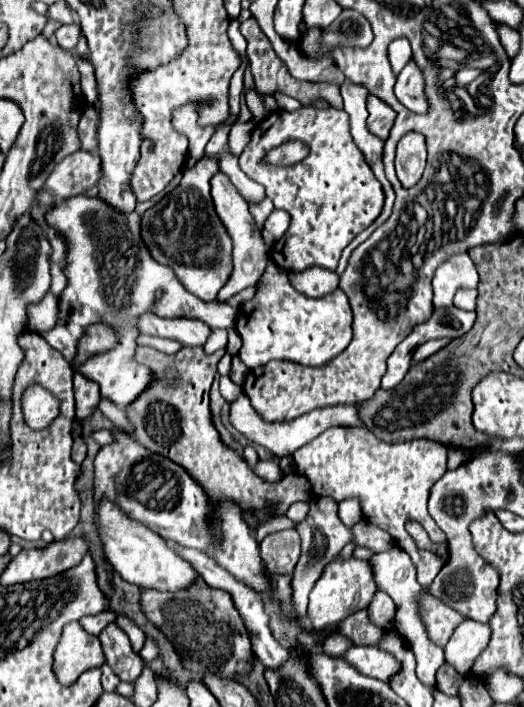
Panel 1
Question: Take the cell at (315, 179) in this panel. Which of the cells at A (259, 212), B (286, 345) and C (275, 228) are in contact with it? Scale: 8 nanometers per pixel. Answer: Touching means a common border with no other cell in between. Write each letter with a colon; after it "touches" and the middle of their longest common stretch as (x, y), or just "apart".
A: touches (271, 201)
B: touches (279, 266)
C: touches (286, 229)

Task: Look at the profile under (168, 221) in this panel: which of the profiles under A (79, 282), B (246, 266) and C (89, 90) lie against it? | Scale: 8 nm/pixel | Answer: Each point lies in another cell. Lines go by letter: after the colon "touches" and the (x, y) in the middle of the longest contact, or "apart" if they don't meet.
A: touches (169, 267)
B: touches (227, 233)
C: apart

